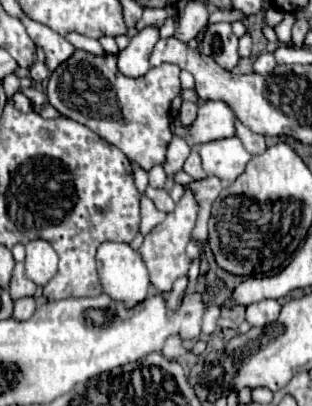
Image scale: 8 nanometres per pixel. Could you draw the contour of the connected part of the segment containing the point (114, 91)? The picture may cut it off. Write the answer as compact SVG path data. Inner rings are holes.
M76 50L50 74L46 96L62 116L88 126L104 140L116 144L130 162L148 172L166 160L166 146L172 140L170 104L180 92L180 68L162 64L150 68L142 78L126 78L118 70L116 60L118 54L104 52L96 56Z

